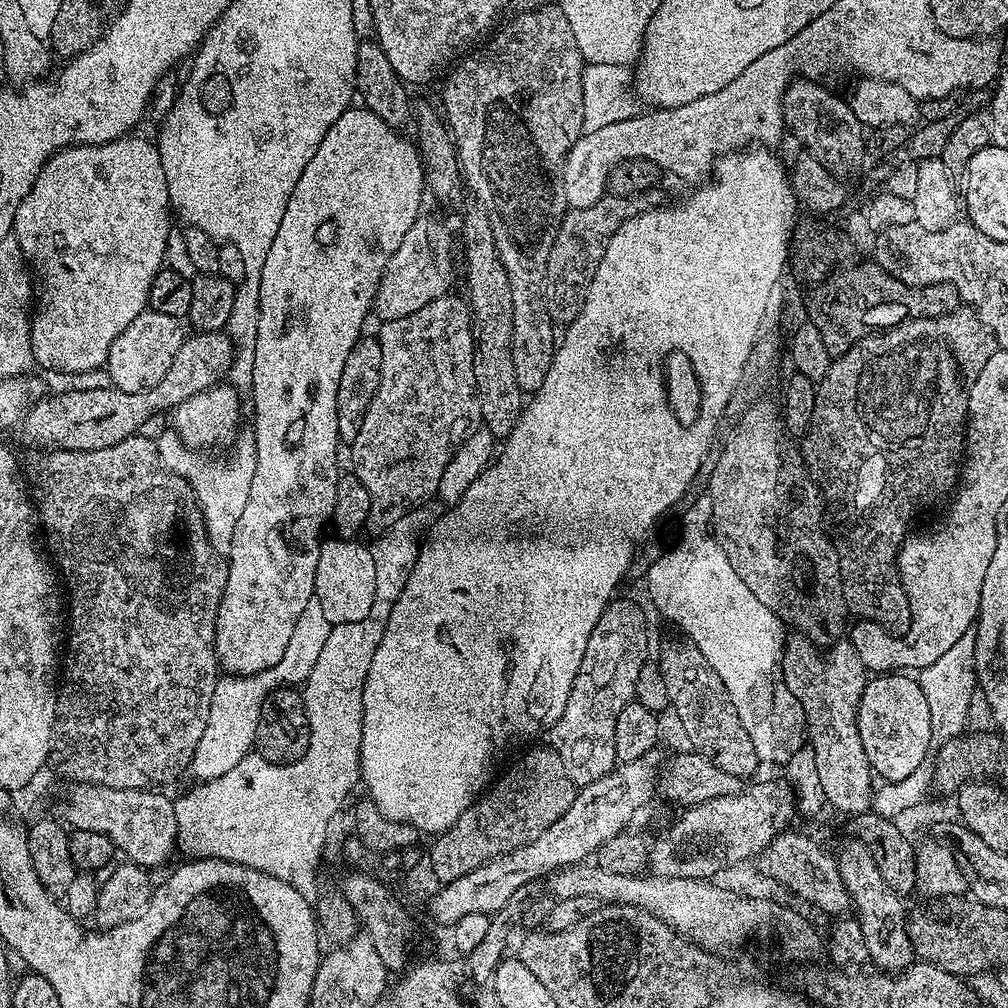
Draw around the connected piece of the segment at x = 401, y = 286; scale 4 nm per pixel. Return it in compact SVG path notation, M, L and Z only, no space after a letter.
M421 214L414 222L414 226L406 230L406 238L402 238L402 246L394 250L394 258L390 258L384 276L380 279L374 305L375 315L380 315L381 321L406 318L406 314L414 314L414 310L422 310L422 306L430 306L434 298L442 298L453 291L452 275L455 272L456 264L452 261L452 236L448 233L447 226L428 214Z

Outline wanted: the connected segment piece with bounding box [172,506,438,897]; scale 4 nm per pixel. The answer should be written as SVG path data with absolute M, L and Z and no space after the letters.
M421 506L415 512L398 518L394 526L379 533L375 537L376 541L371 541L374 606L370 606L370 614L366 614L362 622L346 622L329 627L326 642L322 642L322 650L314 662L314 670L310 670L302 685L306 718L310 726L310 742L306 746L304 760L271 764L259 754L250 754L227 774L222 774L222 778L197 783L197 788L172 800L176 848L184 851L185 857L238 862L294 886L294 890L298 890L303 897L312 894L313 869L319 864L318 853L324 824L327 824L328 816L335 812L336 805L340 804L349 784L356 778L356 758L362 750L362 690L366 686L366 674L370 674L370 661L374 658L374 650L378 650L378 642L382 642L394 602L398 602L402 590L406 590L410 570L414 570L414 562L420 553L422 537L431 528L437 515L437 509L432 509L432 506Z

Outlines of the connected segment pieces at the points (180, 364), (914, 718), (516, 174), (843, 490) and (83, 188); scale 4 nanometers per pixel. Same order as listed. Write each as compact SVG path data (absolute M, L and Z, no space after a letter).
M227 331L198 332L185 335L166 378L149 392L123 392L111 386L105 388L76 388L73 392L60 392L57 396L45 395L23 413L18 431L28 444L37 444L37 449L70 448L106 450L106 446L118 446L126 438L137 435L146 418L160 413L171 413L186 398L194 398L207 388L213 388L229 375L233 359L233 344Z
M873 675L856 705L856 725L862 738L862 750L866 750L873 773L884 782L910 778L914 770L925 767L928 747L934 744L926 694L922 694L919 679L912 677L911 680L908 676L911 675Z
M549 2L541 6L541 8L524 10L520 14L521 16L514 17L485 48L478 49L473 56L466 57L467 55L465 55L443 77L443 80L445 80L442 116L451 131L451 137L455 143L456 157L459 160L463 181L472 187L472 192L476 195L475 203L484 208L490 218L490 226L494 230L494 242L498 242L498 254L502 258L502 266L506 270L506 278L510 278L510 298L514 301L514 338L512 339L514 374L518 377L518 386L521 392L534 394L538 390L538 386L542 386L542 382L546 379L546 373L550 371L550 362L554 362L554 353L556 353L556 345L558 343L558 328L548 313L547 302L544 298L544 282L547 278L547 258L550 256L551 247L559 232L560 224L566 215L566 201L563 195L558 194L557 185L555 188L548 181L548 175L555 168L557 171L558 165L574 146L576 139L585 131L583 124L582 82L586 62L578 50L578 42L574 40L574 30L570 28L570 22L566 20L563 7L556 5L555 8L555 3Z
M961 306L953 312L941 316L923 316L917 320L906 319L901 324L885 327L883 330L864 334L857 339L850 350L835 357L828 367L828 373L819 381L814 402L814 418L810 422L808 432L802 438L802 455L807 471L815 476L825 499L836 508L837 526L834 543L840 558L840 578L844 586L844 604L853 617L861 616L864 620L873 620L885 628L885 633L896 638L903 638L912 625L910 614L910 598L900 581L900 548L909 535L908 527L912 519L923 508L928 508L939 496L947 497L957 487L966 459L966 425L968 423L968 390L972 381L978 374L982 374L982 366L990 362L992 353L997 351L998 345L995 336L989 332L988 327L980 321L980 316L971 307Z
M129 134L118 138L114 142L106 142L105 144L78 144L71 148L64 148L60 152L54 153L46 162L46 166L42 166L42 170L38 174L38 178L34 182L34 186L30 190L30 194L26 194L26 198L22 202L22 206L18 206L18 214L16 215L16 223L14 225L14 235L18 238L18 246L22 246L24 257L28 259L29 269L34 273L34 311L32 318L32 355L35 363L40 364L44 368L53 368L56 372L92 372L95 368L103 369L108 362L110 354L110 346L114 346L114 338L118 338L118 334L122 334L122 330L126 330L126 326L130 326L130 322L134 322L134 318L138 318L138 314L142 314L148 308L148 295L150 294L150 282L154 282L156 275L160 273L161 268L165 267L167 234L170 229L168 222L168 212L170 216L170 205L168 203L168 187L166 186L166 170L162 170L162 158L160 157L160 149L155 143L152 144L144 136L136 136L137 134Z

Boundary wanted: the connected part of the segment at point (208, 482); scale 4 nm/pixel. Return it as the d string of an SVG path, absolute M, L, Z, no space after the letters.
M241 431L234 441L236 449L232 452L232 457L225 464L216 464L213 468L204 468L200 472L200 481L195 481L194 491L196 503L200 505L200 510L204 514L204 526L208 529L208 541L212 543L214 551L226 554L230 550L232 541L232 531L242 518L242 510L246 510L246 498L250 494L250 482L254 478L254 466L256 465L256 437L251 431Z

